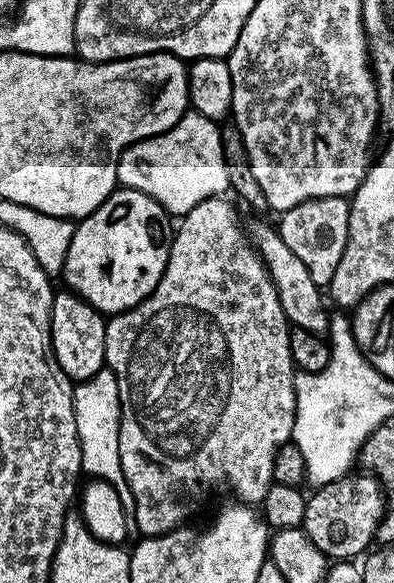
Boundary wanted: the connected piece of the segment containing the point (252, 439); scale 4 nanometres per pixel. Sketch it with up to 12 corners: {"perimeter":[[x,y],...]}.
{"perimeter":[[223,196],[105,330],[139,536],[295,425],[281,298]]}

